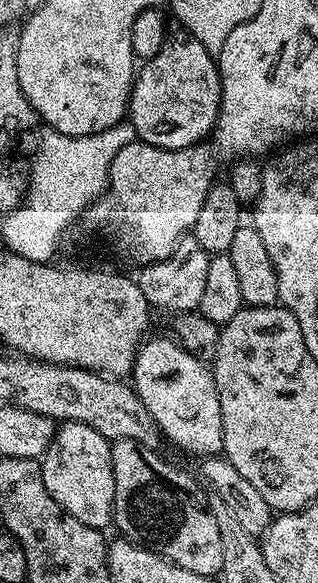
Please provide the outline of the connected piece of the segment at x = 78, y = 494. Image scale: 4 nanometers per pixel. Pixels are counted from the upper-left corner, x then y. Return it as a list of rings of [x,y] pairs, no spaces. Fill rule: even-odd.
[[[65,421],[48,445],[40,462],[40,471],[46,492],[50,492],[50,496],[54,496],[74,520],[82,520],[82,524],[90,524],[90,528],[99,531],[103,531],[104,526],[113,525],[114,468],[109,439],[86,424]]]

